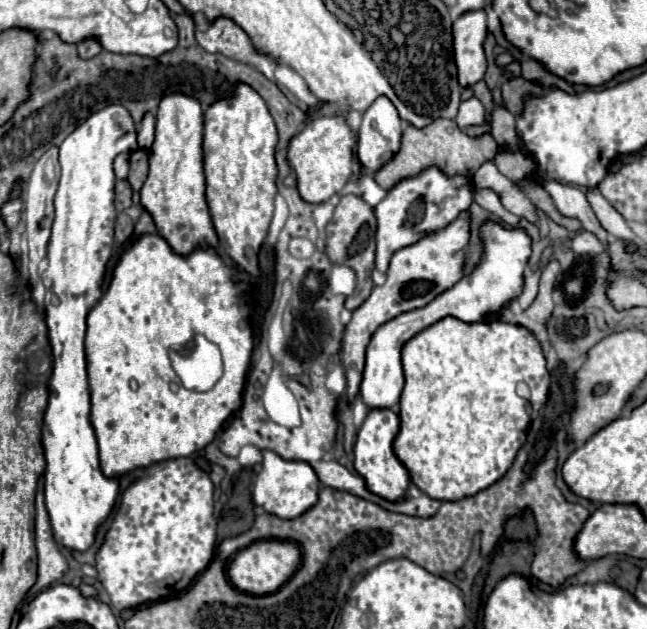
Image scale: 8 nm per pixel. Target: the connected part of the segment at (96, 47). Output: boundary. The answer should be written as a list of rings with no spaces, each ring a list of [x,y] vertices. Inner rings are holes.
[[[85,38],[85,40],[81,40],[81,42],[79,42],[79,46],[77,46],[77,48],[79,48],[81,58],[91,58],[91,56],[97,56],[97,54],[103,50],[97,38]]]

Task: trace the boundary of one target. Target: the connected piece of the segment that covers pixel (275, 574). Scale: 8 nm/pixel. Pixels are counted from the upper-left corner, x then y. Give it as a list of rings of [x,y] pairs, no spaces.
[[[259,540],[247,546],[245,550],[237,552],[237,556],[231,560],[227,574],[233,586],[237,586],[243,592],[251,594],[271,594],[277,588],[281,588],[291,574],[295,572],[299,564],[299,548],[293,542],[285,540]]]

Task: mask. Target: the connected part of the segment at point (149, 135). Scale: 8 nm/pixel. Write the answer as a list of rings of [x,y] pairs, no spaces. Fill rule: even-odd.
[[[148,112],[141,122],[137,132],[138,147],[141,149],[150,149],[155,139],[155,116]]]

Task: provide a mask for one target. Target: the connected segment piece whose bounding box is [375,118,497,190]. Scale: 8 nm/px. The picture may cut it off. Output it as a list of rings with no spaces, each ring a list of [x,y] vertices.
[[[437,118],[433,120],[429,126],[417,130],[413,126],[407,126],[403,130],[403,142],[401,142],[401,150],[393,156],[391,162],[387,162],[381,170],[375,172],[375,182],[385,188],[391,190],[397,182],[405,180],[405,178],[413,178],[419,176],[423,170],[437,166],[441,172],[445,172],[447,176],[473,176],[475,170],[485,162],[495,158],[497,154],[497,144],[493,140],[493,136],[483,134],[483,136],[467,136],[459,130],[459,126],[453,120],[445,120],[445,118]]]

